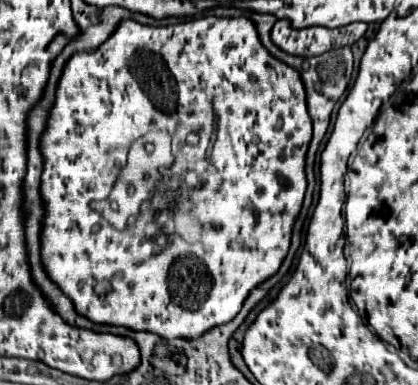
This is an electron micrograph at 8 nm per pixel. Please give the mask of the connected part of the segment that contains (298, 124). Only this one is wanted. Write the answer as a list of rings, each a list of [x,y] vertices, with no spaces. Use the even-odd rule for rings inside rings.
[[[207,16],[207,18],[195,18],[195,20],[189,20],[189,22],[181,22],[181,24],[175,24],[175,26],[157,26],[157,28],[155,28],[155,26],[143,26],[143,24],[137,24],[137,22],[135,22],[135,20],[123,20],[123,22],[121,22],[121,24],[119,24],[119,28],[117,28],[117,30],[115,30],[115,36],[111,36],[111,38],[109,38],[109,40],[107,40],[107,42],[105,42],[105,44],[103,44],[103,46],[99,46],[99,50],[95,50],[95,52],[91,52],[91,54],[75,54],[75,56],[73,56],[73,58],[71,58],[71,60],[69,60],[69,64],[67,64],[67,66],[65,66],[65,70],[63,70],[63,76],[61,76],[61,80],[59,80],[59,86],[57,86],[57,102],[55,102],[55,106],[53,106],[53,110],[51,110],[51,118],[49,118],[49,122],[47,122],[47,126],[46,126],[46,129],[45,129],[45,132],[44,132],[44,133],[43,133],[43,134],[45,134],[45,135],[43,135],[43,136],[42,136],[42,138],[41,138],[41,144],[40,144],[40,151],[41,151],[41,154],[42,154],[42,156],[43,156],[43,160],[44,160],[44,164],[43,164],[43,176],[41,176],[41,178],[43,178],[43,180],[41,180],[41,194],[43,194],[43,200],[45,200],[45,206],[47,206],[47,216],[45,216],[45,222],[43,222],[43,264],[45,264],[45,270],[47,270],[47,274],[49,274],[49,278],[53,278],[53,282],[57,282],[57,284],[59,284],[59,288],[61,288],[61,290],[63,290],[63,292],[65,292],[65,294],[67,294],[67,296],[69,296],[69,298],[71,298],[71,300],[73,300],[73,304],[75,304],[75,308],[77,308],[77,310],[79,310],[79,314],[81,314],[81,316],[85,316],[85,318],[89,318],[89,320],[93,320],[93,322],[99,322],[99,324],[115,324],[115,326],[125,326],[125,328],[131,328],[131,330],[147,330],[147,332],[155,332],[155,334],[159,334],[159,336],[161,336],[161,338],[167,338],[167,340],[175,340],[175,338],[197,338],[197,336],[199,336],[199,334],[203,334],[203,332],[207,332],[207,330],[209,330],[209,328],[213,328],[213,326],[219,326],[219,324],[223,324],[223,322],[229,322],[229,320],[231,320],[231,318],[235,318],[235,314],[237,314],[237,312],[239,312],[239,306],[241,306],[241,304],[243,304],[243,298],[247,298],[247,294],[249,294],[249,290],[253,290],[253,288],[255,288],[255,286],[259,286],[259,282],[263,282],[263,280],[267,280],[267,278],[269,278],[269,276],[271,276],[271,274],[275,274],[275,272],[277,272],[277,270],[279,270],[279,266],[281,266],[281,262],[283,262],[283,258],[285,258],[285,256],[287,256],[287,252],[289,252],[289,242],[291,242],[291,228],[293,228],[293,222],[295,222],[295,218],[297,218],[297,214],[299,214],[299,210],[301,210],[301,204],[303,204],[303,194],[305,194],[305,188],[307,188],[307,180],[305,180],[305,154],[307,154],[307,146],[309,146],[309,142],[311,142],[311,139],[312,139],[312,134],[313,134],[313,127],[312,127],[312,120],[311,120],[311,116],[309,116],[309,114],[307,114],[307,102],[305,102],[305,90],[303,90],[303,82],[299,82],[299,76],[297,76],[297,74],[295,74],[295,70],[291,70],[291,66],[287,66],[287,64],[283,64],[283,62],[279,62],[279,60],[277,60],[277,58],[271,58],[271,54],[267,54],[267,50],[263,50],[263,44],[261,44],[261,42],[259,42],[259,36],[257,36],[257,34],[255,34],[255,26],[251,26],[251,20],[249,20],[249,18],[245,18],[245,16],[241,16],[241,18],[215,18],[215,16]],[[175,42],[183,42],[183,50],[181,50],[181,52],[175,52]],[[159,128],[165,128],[165,130],[167,130],[167,132],[169,132],[169,134],[171,134],[171,138],[173,138],[173,156],[175,156],[175,160],[173,160],[173,164],[171,164],[171,166],[169,166],[169,168],[165,168],[165,170],[167,170],[167,178],[175,178],[175,180],[177,180],[177,182],[179,182],[179,186],[177,186],[177,192],[179,192],[179,196],[177,196],[177,204],[175,204],[175,208],[171,208],[171,210],[169,210],[169,214],[171,214],[171,216],[173,216],[173,218],[177,218],[177,216],[191,216],[191,218],[195,218],[195,220],[197,220],[197,222],[199,222],[199,236],[197,236],[197,238],[195,238],[195,240],[185,240],[185,238],[183,238],[183,236],[179,236],[179,234],[173,234],[173,236],[169,236],[169,238],[165,238],[165,240],[163,240],[163,242],[161,242],[161,240],[157,240],[157,238],[155,238],[155,234],[157,234],[157,236],[163,236],[163,234],[159,234],[159,230],[157,230],[157,228],[155,228],[155,226],[153,226],[153,220],[151,220],[151,206],[145,206],[145,210],[143,210],[143,212],[141,212],[141,214],[139,214],[139,216],[137,216],[137,218],[135,218],[135,220],[127,220],[127,228],[125,228],[125,230],[117,230],[117,228],[115,228],[115,226],[113,226],[113,224],[109,224],[109,222],[107,222],[107,220],[105,220],[105,216],[103,216],[103,214],[101,214],[101,212],[97,212],[97,202],[105,202],[105,200],[109,200],[109,194],[111,194],[111,190],[113,190],[113,186],[115,186],[115,182],[117,182],[117,178],[119,178],[119,170],[121,170],[121,168],[123,168],[123,166],[125,166],[125,162],[127,162],[127,152],[129,152],[129,146],[131,146],[131,144],[133,144],[133,142],[135,142],[135,140],[137,140],[137,138],[141,138],[141,136],[145,136],[145,135],[146,135],[146,134],[147,134],[147,133],[148,133],[148,132],[151,132],[151,130],[159,130]],[[189,132],[197,132],[197,134],[199,134],[199,144],[197,144],[197,146],[195,146],[195,148],[193,148],[193,150],[195,150],[195,152],[191,152],[191,148],[189,148],[189,150],[187,150],[187,148],[185,148],[185,136],[187,136],[187,134],[189,134]],[[185,176],[197,176],[197,180],[195,180],[195,184],[187,184],[187,182],[185,182]],[[149,238],[155,238],[155,246],[157,246],[157,248],[155,248],[155,250],[157,250],[157,252],[155,252],[155,254],[151,254],[151,256],[145,256],[145,258],[141,258],[141,242],[143,242],[143,244],[145,244],[145,242],[147,242],[147,244],[149,244]]]

